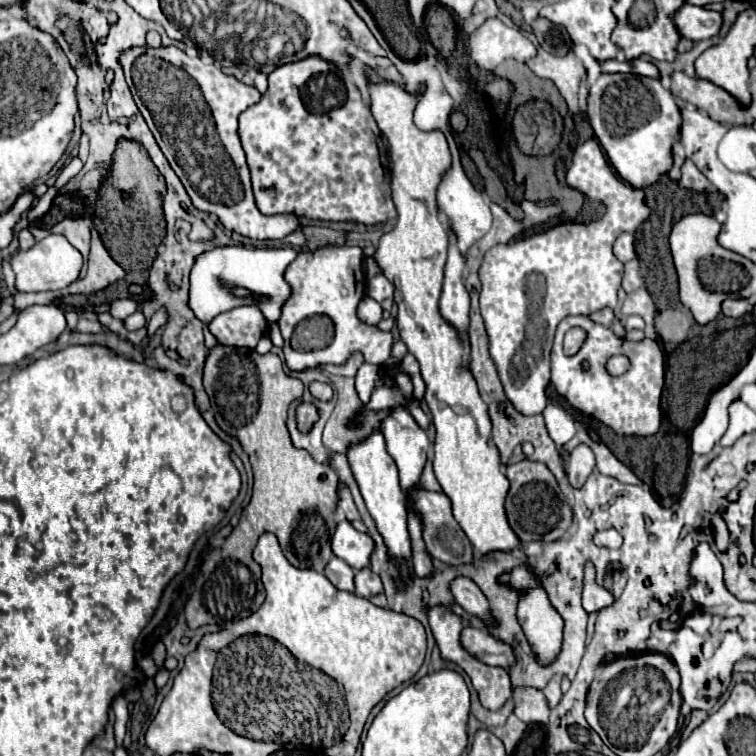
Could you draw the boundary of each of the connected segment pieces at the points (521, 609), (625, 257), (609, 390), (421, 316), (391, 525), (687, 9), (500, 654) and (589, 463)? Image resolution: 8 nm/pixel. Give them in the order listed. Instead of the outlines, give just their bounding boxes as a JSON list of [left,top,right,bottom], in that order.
[[504,567,562,665],[614,233,636,263],[552,315,664,437],[368,79,520,555],[346,431,410,559],[674,5,722,41],[462,627,514,667],[566,443,594,487]]

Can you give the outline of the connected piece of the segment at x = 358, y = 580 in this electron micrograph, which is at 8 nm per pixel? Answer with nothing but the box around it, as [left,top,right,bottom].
[354,567,384,599]

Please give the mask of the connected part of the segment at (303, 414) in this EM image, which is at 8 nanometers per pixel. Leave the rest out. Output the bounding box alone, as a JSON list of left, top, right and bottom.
[296,403,318,431]

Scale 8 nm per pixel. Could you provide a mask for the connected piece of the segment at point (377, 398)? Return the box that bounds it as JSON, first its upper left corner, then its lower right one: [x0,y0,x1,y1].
[366,387,404,411]

